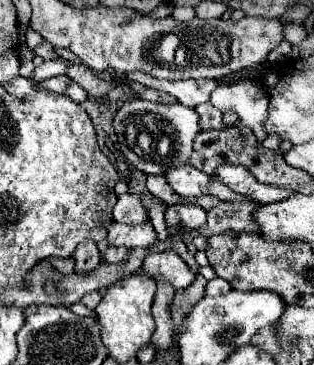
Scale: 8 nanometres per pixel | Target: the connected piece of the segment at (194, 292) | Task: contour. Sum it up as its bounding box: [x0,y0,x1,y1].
[171,275,205,337]

